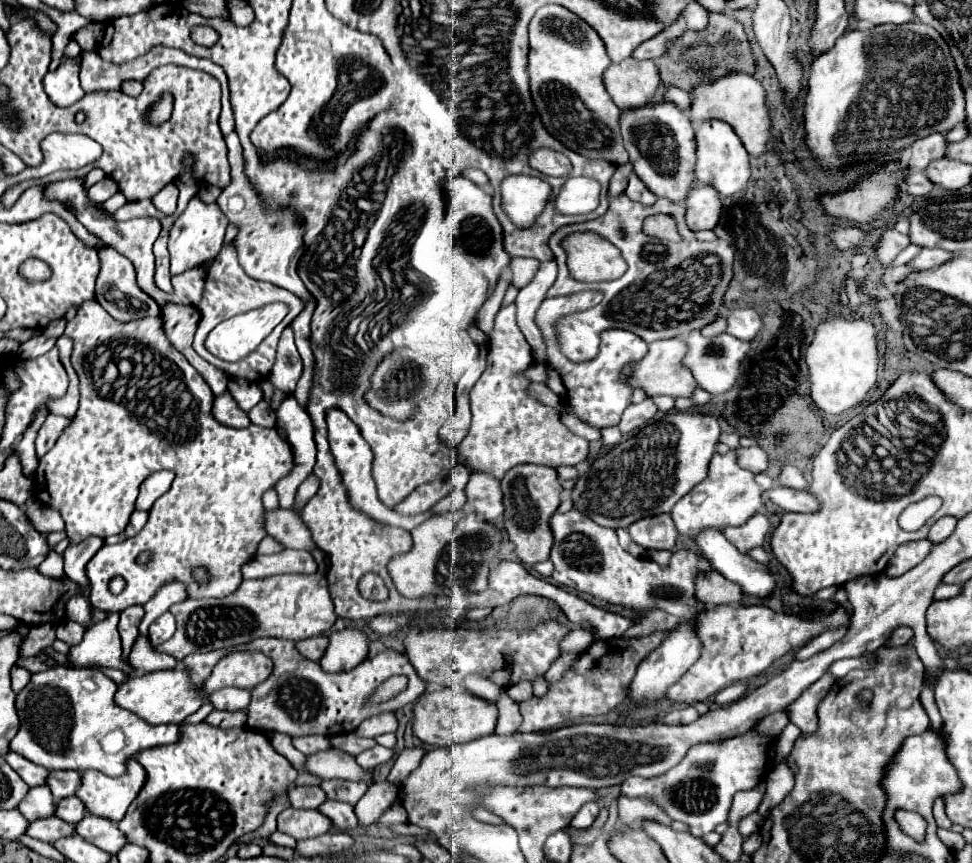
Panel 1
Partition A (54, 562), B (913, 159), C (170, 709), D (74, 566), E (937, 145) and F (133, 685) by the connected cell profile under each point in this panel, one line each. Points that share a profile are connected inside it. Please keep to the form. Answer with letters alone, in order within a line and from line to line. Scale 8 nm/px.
A
B E
C F
D

